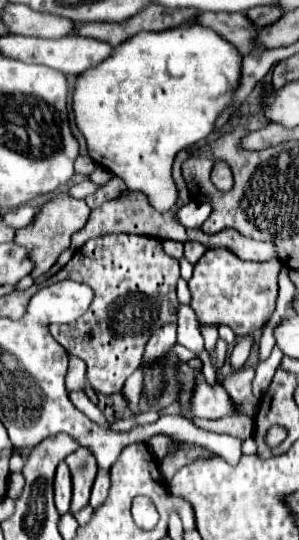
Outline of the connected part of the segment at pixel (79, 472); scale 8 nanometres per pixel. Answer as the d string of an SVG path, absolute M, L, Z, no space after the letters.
M65 458L65 462L67 462L67 466L71 470L71 478L73 478L73 502L71 502L71 514L73 514L79 508L89 504L91 486L97 476L97 466L89 464L91 458L83 458L81 462L73 462L73 458Z

